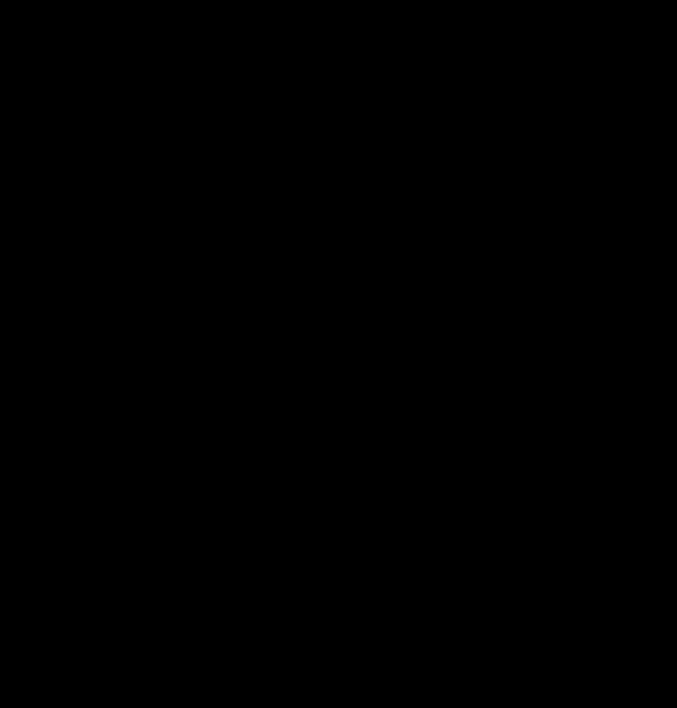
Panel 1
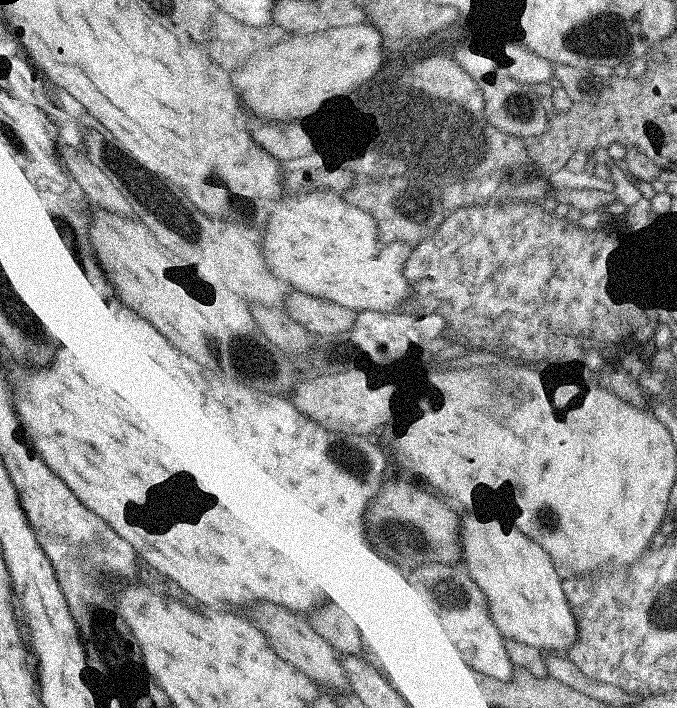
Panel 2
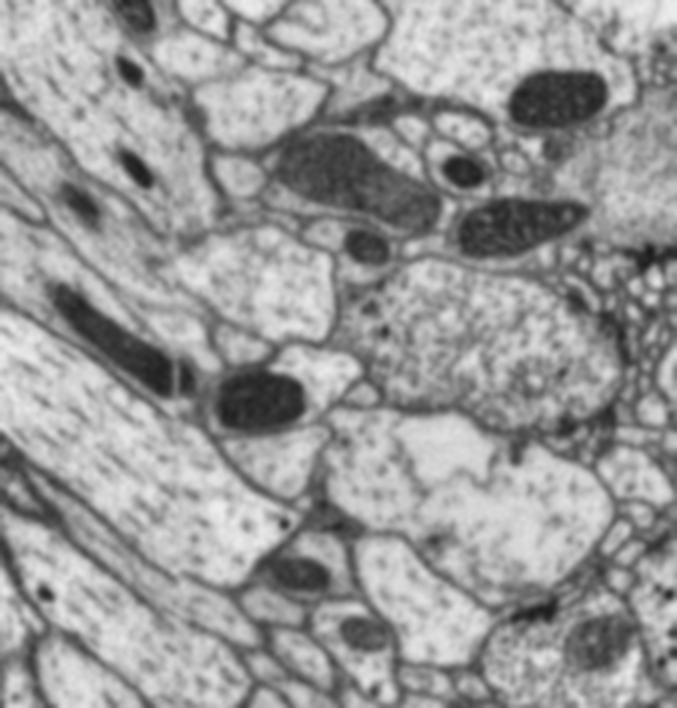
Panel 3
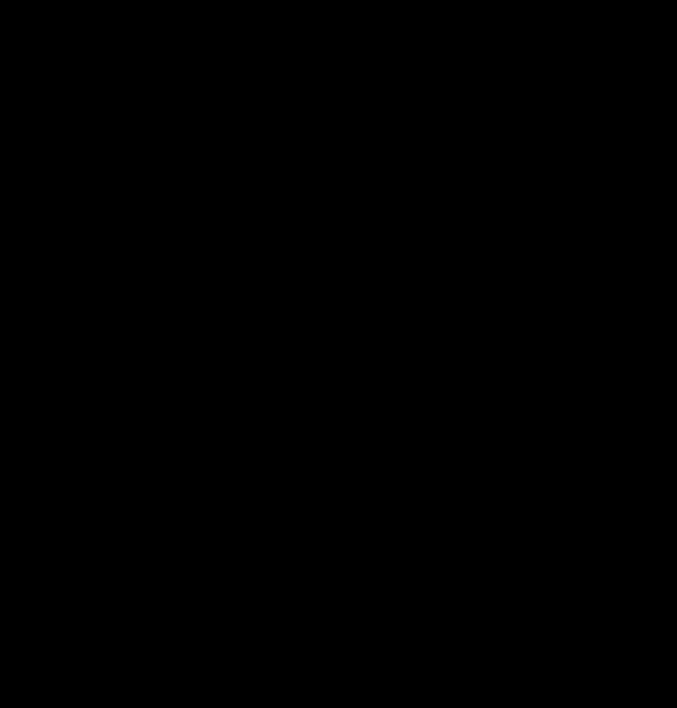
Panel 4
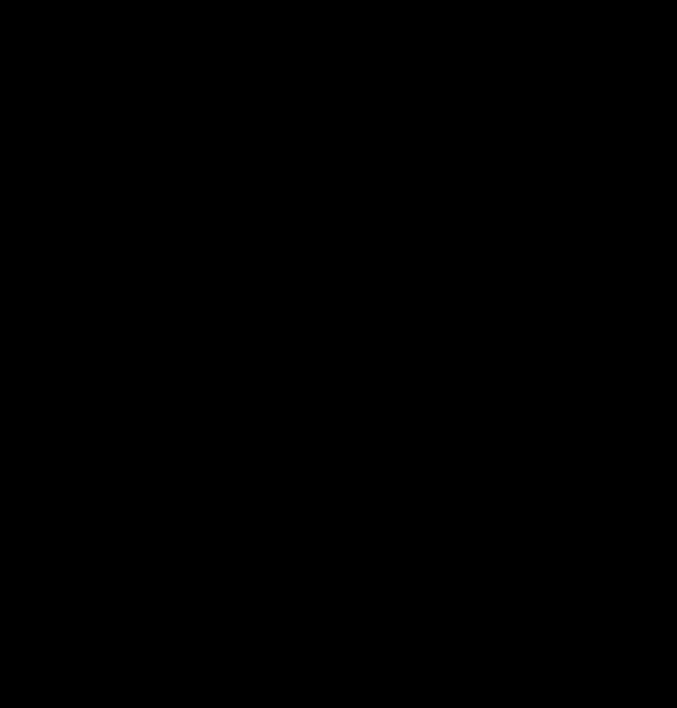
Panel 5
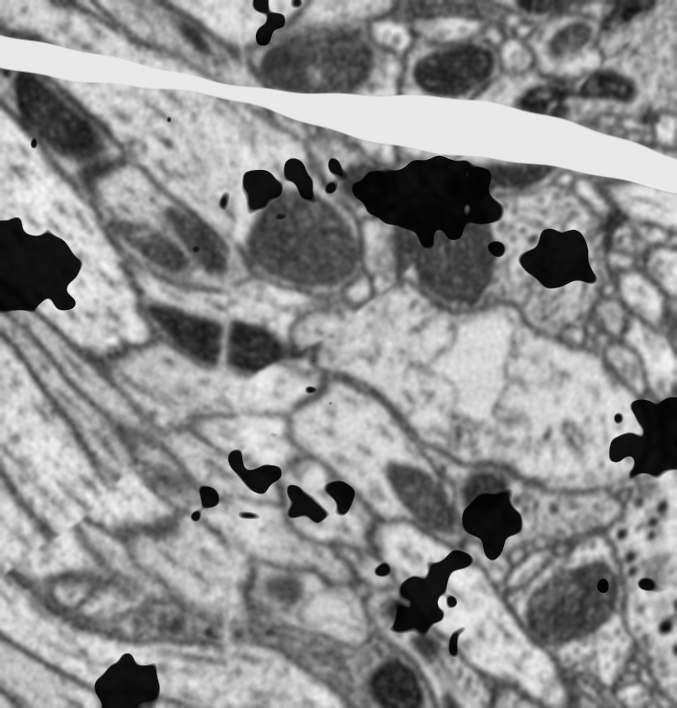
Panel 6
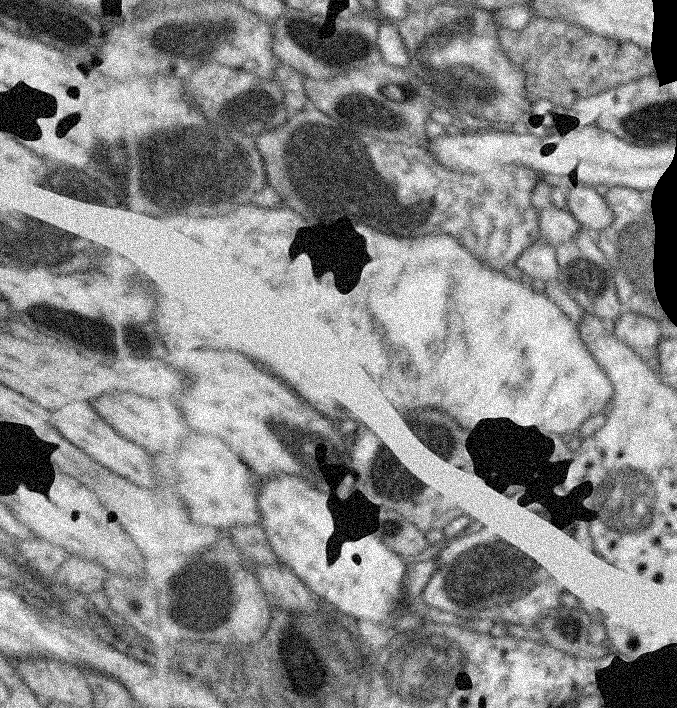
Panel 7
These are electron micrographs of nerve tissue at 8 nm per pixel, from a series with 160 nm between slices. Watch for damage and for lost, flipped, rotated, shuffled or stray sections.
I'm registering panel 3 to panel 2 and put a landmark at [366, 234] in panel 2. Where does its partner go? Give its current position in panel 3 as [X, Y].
[348, 286]

